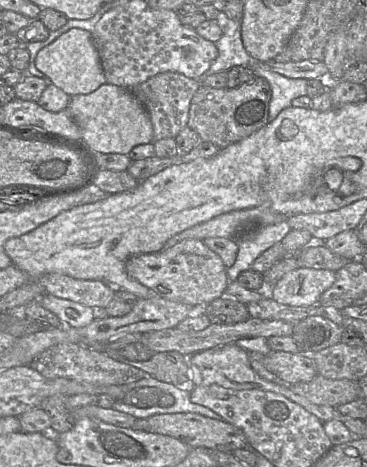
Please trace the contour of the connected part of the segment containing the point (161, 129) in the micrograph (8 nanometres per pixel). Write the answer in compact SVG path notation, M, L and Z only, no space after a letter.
M167 71L131 88L133 94L149 113L154 130L154 141L175 138L183 128L188 126L191 100L200 85L199 81L188 78L183 74Z

